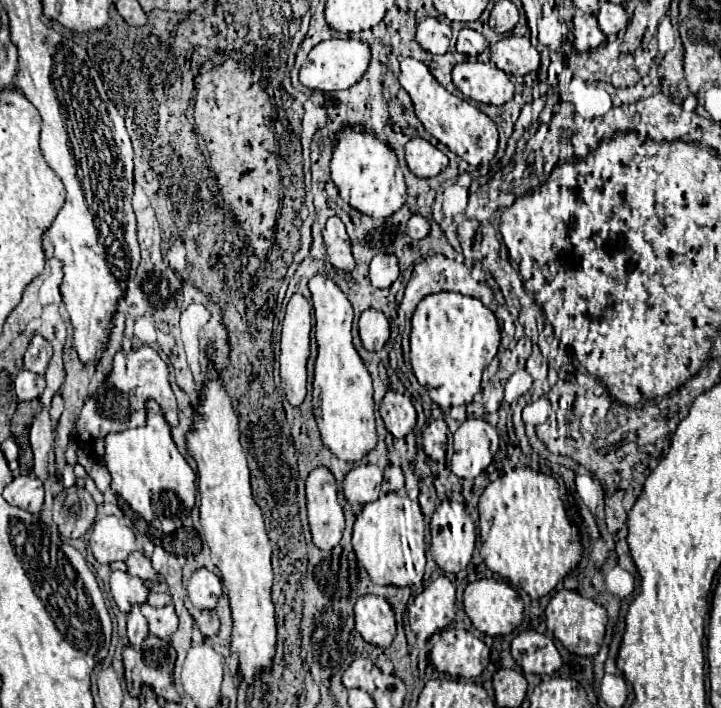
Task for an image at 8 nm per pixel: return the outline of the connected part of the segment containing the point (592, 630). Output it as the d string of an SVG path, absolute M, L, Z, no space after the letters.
M558 590L554 598L546 606L546 626L554 634L556 640L562 642L562 646L578 656L594 656L598 654L602 640L604 640L604 630L606 630L606 608L590 598L582 598L574 590Z

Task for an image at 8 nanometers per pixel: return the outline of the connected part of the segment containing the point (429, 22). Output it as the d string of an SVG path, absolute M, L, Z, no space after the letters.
M426 18L418 24L416 40L424 50L428 50L432 54L446 54L450 36L452 36L452 32L450 32L448 24L440 22L438 18Z

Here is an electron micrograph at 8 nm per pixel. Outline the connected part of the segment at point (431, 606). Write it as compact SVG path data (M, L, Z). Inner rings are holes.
M440 576L408 606L408 624L418 640L428 640L454 620L457 610L456 586Z

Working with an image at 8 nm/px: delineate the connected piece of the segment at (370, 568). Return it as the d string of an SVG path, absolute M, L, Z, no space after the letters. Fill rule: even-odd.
M396 492L382 494L376 502L366 504L360 510L360 514L356 514L352 546L354 546L358 566L366 568L374 584L394 584L394 586L422 584L426 567L425 532L426 524L418 502L412 502L408 496L402 498ZM392 518L394 518L394 532L398 536L398 542L394 542L394 548L390 548Z

